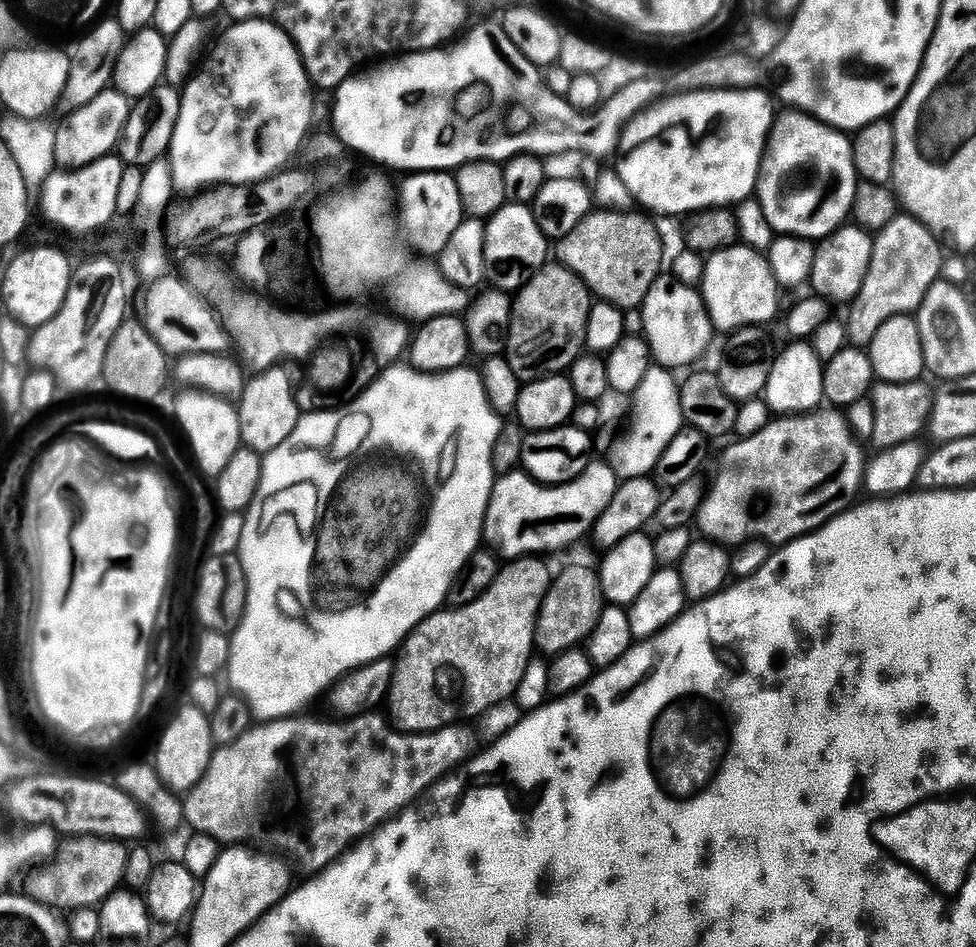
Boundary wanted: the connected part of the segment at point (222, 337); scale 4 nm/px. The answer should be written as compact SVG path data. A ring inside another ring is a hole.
M169 274L153 281L149 288L144 321L166 356L179 358L198 353L225 355L230 350L232 339L219 315L216 312L214 314L209 304L194 293L195 289L181 277L178 279Z

